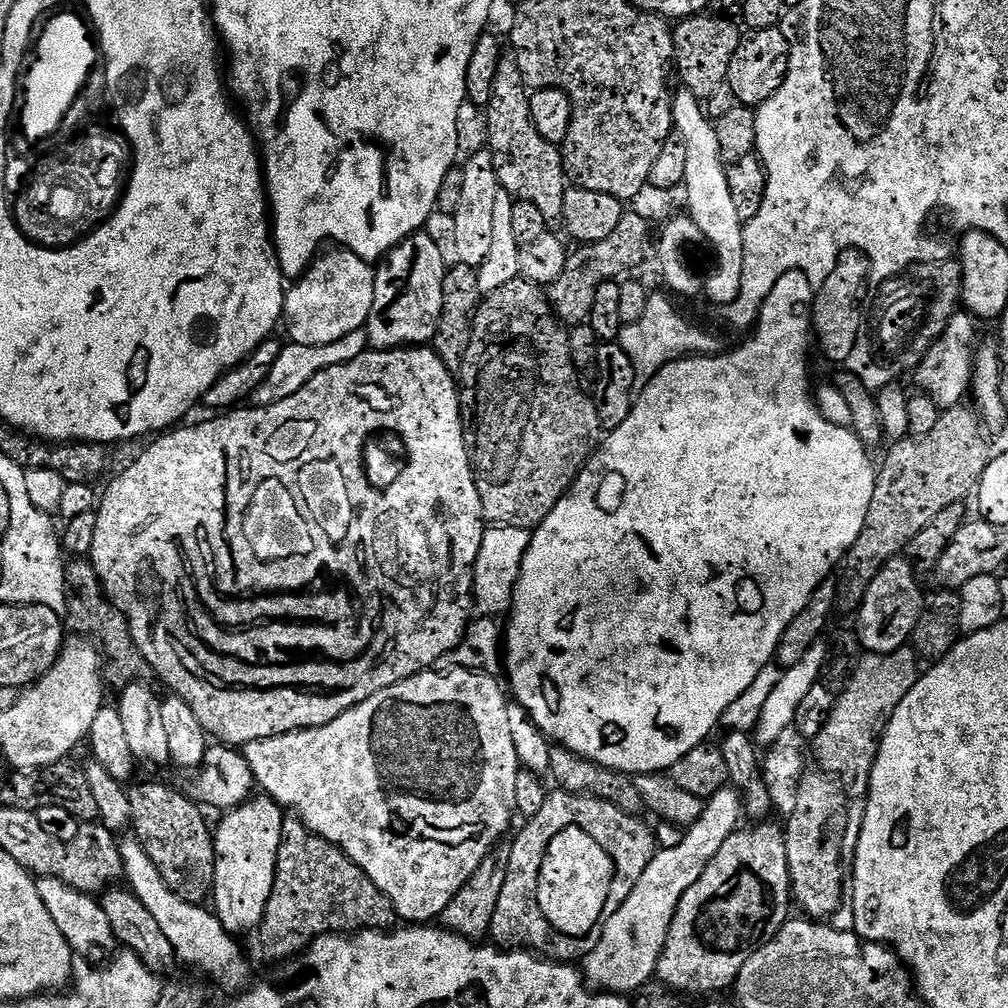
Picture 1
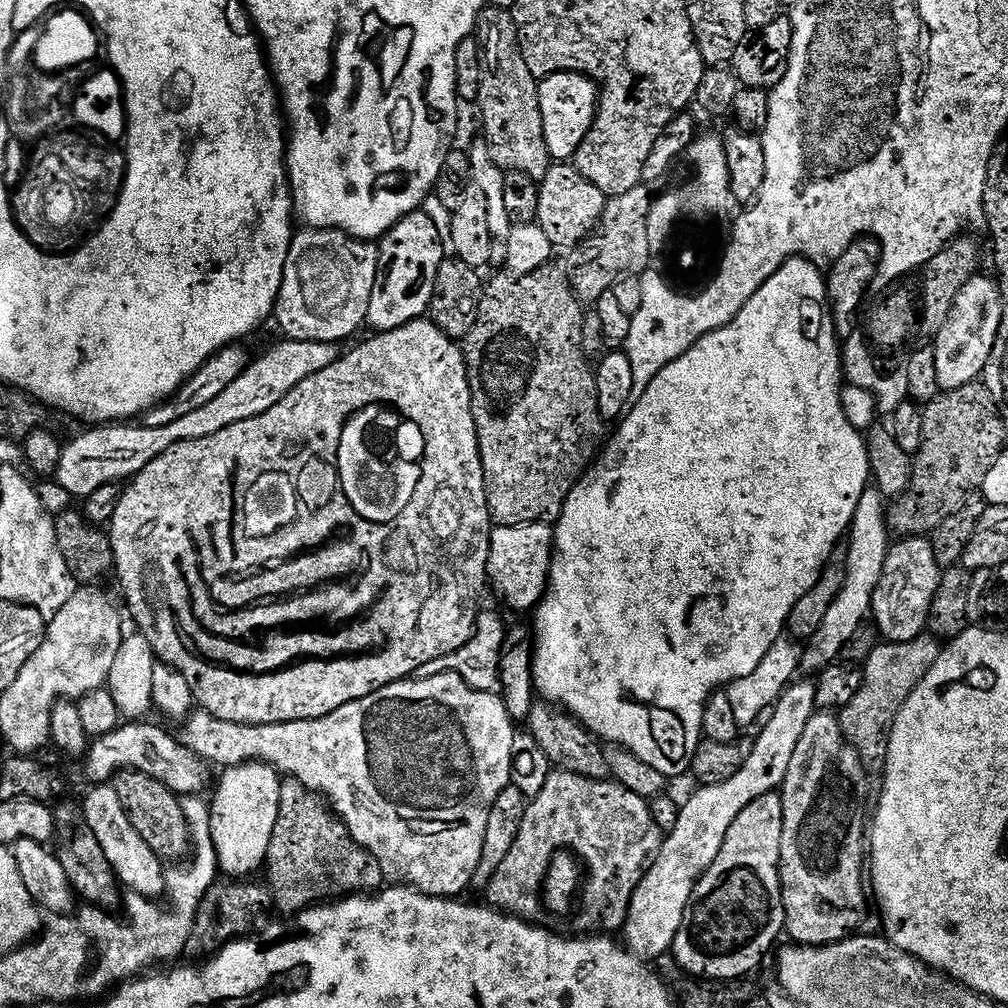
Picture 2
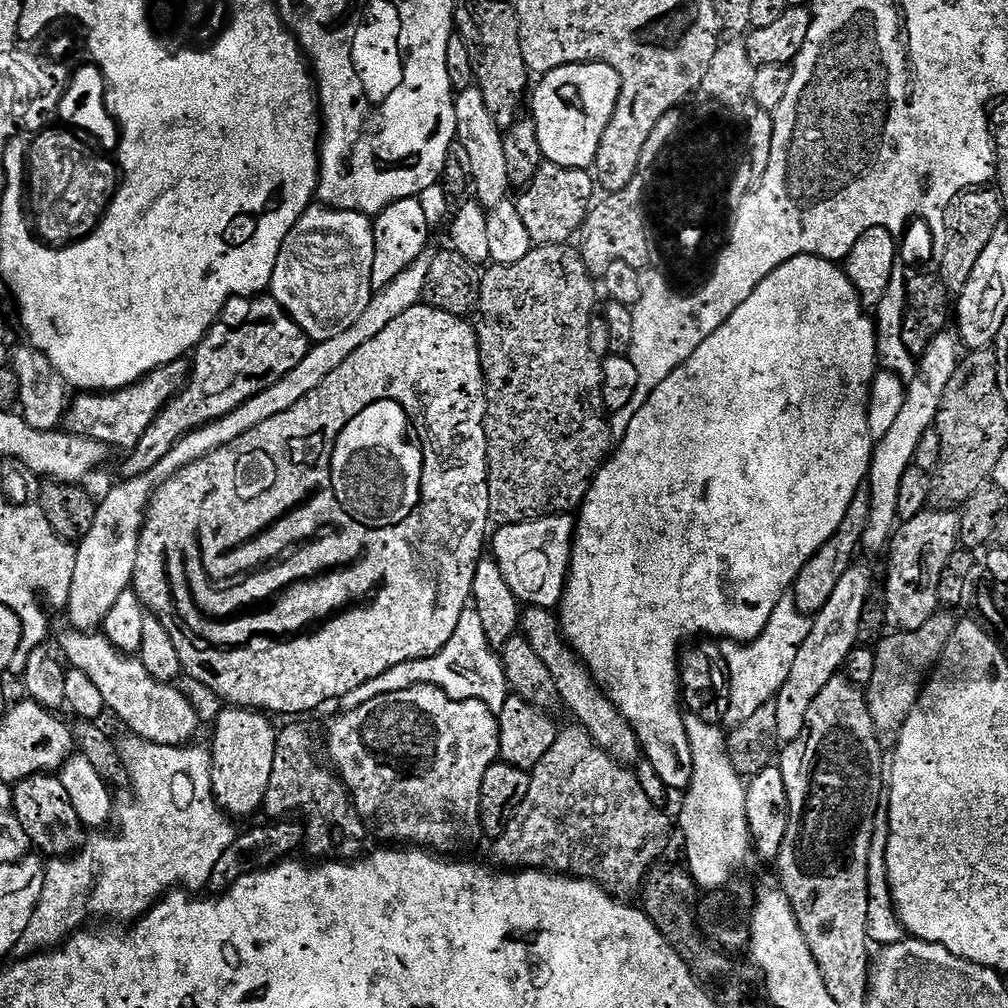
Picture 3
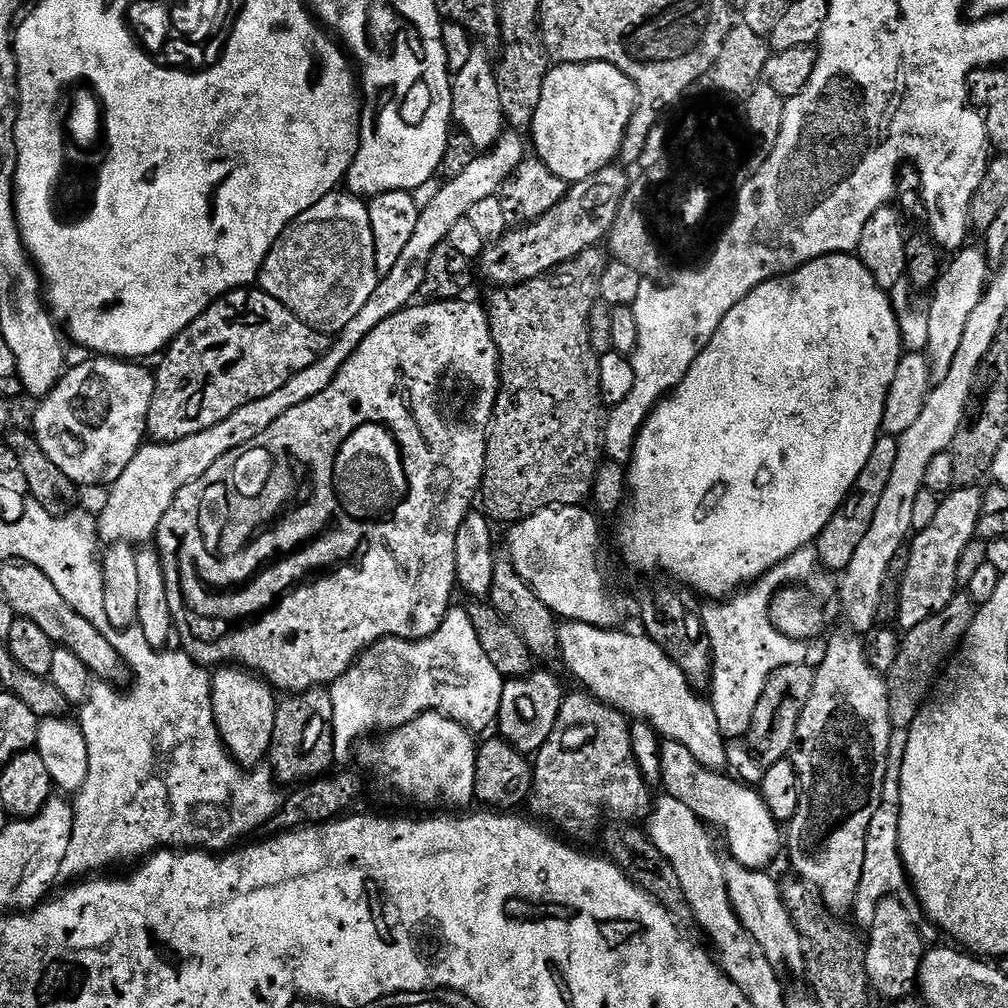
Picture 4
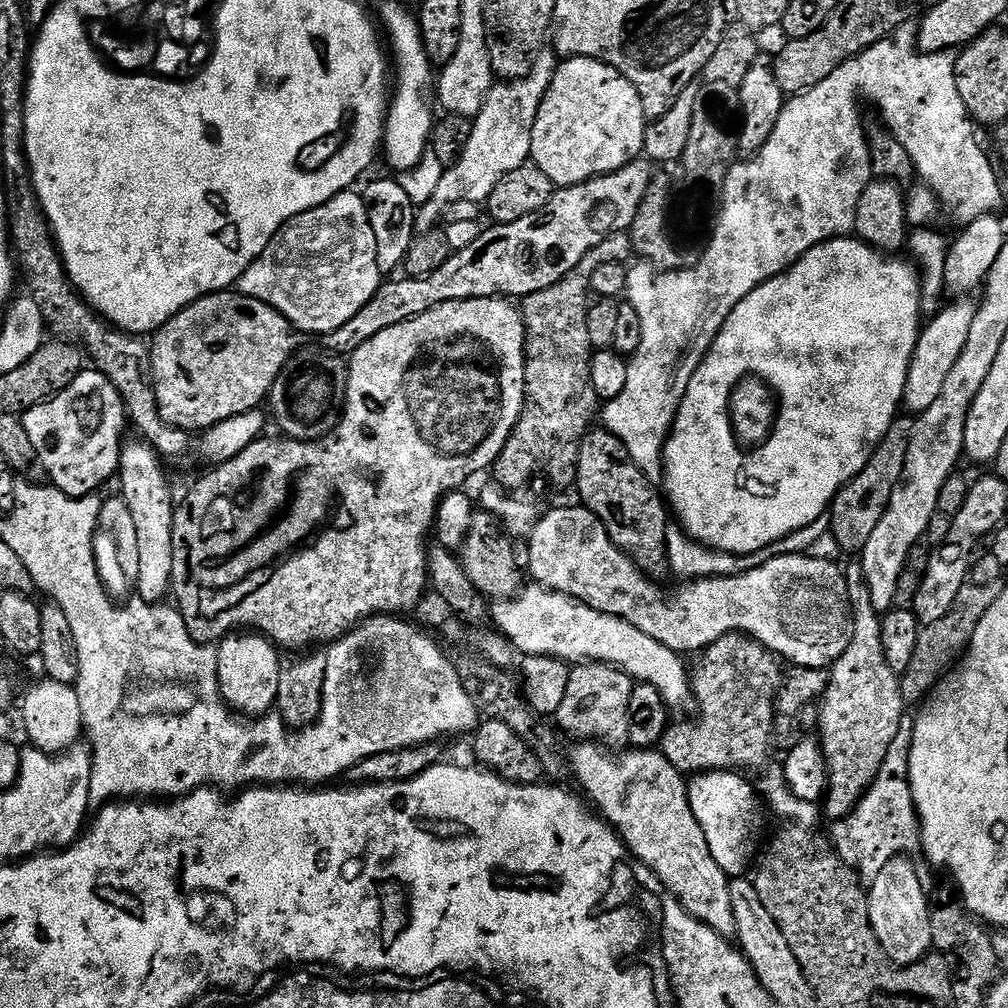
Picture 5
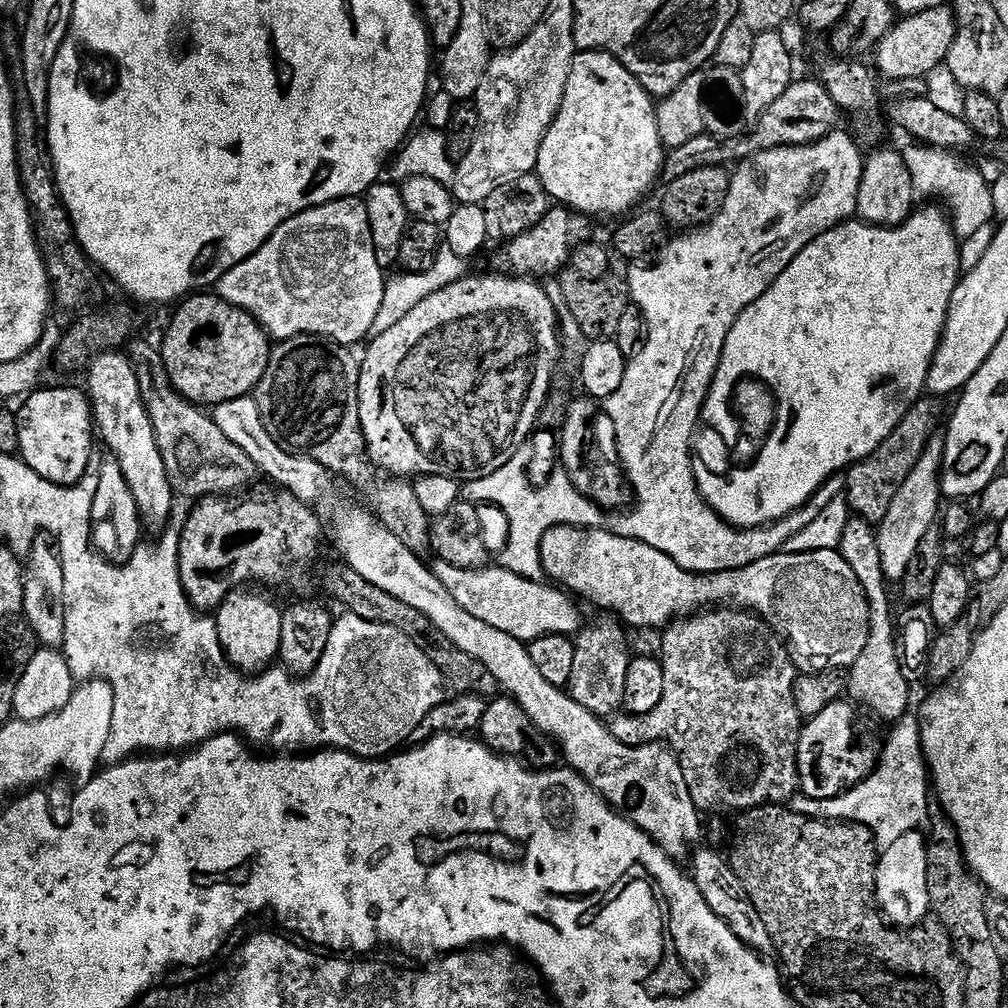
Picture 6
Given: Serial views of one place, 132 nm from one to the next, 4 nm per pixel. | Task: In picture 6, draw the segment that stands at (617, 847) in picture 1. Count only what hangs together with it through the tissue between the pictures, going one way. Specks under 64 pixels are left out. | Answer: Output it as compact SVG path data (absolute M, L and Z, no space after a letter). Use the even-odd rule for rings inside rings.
M612 620L585 627L575 637L574 674L570 674L567 687L578 706L586 706L586 710L601 718L612 718L624 708L626 678L631 666L630 654L623 644L625 625Z

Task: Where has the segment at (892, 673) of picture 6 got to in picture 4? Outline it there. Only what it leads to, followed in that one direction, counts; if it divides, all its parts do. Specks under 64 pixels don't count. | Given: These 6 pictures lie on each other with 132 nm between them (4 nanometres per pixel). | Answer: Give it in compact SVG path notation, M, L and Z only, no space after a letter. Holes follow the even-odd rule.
M847 634L848 636L836 636L828 644L820 664L815 665L816 677L814 678L814 690L810 690L810 698L806 698L806 710L802 710L802 718L798 722L798 734L796 735L796 747L790 753L790 759L800 787L798 798L798 810L794 818L786 824L786 856L792 863L792 868L812 888L820 891L819 903L833 914L844 914L853 907L856 902L858 882L862 876L862 862L866 858L866 834L870 830L870 821L874 818L874 810L878 810L882 798L882 786L886 782L886 762L890 750L890 738L893 734L893 726L890 722L890 704L888 702L888 682L881 673L870 666L870 662L864 653L864 642L859 635Z

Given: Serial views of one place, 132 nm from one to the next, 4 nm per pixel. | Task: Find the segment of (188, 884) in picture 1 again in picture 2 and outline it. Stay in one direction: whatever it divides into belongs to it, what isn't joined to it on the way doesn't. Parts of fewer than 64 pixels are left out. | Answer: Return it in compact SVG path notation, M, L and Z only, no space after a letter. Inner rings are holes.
M131 770L121 771L115 777L114 787L118 798L122 798L122 806L134 830L142 834L146 846L150 846L150 850L154 850L161 861L180 862L189 855L192 828L188 825L181 797L171 792L162 782L158 782L158 778L150 778L150 774Z

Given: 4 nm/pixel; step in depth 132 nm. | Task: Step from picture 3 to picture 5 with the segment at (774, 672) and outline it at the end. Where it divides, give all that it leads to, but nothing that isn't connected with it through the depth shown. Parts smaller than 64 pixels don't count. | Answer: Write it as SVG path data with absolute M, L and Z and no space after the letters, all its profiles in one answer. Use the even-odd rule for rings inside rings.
M825 514L818 517L814 522L810 522L810 526L806 526L802 530L794 530L794 534L790 534L762 550L751 552L748 556L731 556L728 552L717 552L715 548L705 548L704 545L693 540L687 532L679 527L672 526L668 530L667 567L670 569L670 572L672 568L674 575L684 576L680 578L688 582L709 576L737 576L739 572L749 572L751 568L762 566L773 556L795 556L807 553L808 548L813 546L814 542L817 542L823 535L830 532L831 527L831 515Z

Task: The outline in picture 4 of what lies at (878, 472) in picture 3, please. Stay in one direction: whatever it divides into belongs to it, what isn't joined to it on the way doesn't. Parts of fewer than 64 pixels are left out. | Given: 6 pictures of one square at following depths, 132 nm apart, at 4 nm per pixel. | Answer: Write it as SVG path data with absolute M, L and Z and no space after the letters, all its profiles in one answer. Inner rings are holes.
M979 247L976 248L964 248L949 264L945 263L940 273L940 279L937 280L935 288L930 292L928 308L930 336L926 355L933 381L946 378L946 373L954 362L954 354L958 354L958 345L962 343L962 334L966 331L966 321L970 319L970 314L974 314L978 302L982 302L984 289L990 283L990 270L988 274L990 261Z

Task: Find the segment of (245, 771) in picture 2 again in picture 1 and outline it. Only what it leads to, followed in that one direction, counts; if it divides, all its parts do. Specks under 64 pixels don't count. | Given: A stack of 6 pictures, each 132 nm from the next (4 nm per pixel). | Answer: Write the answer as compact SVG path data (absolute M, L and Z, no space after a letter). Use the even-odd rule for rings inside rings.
M256 794L245 804L225 811L221 816L224 817L220 825L214 828L216 869L210 904L227 932L255 933L264 920L270 894L274 890L286 812L271 796Z

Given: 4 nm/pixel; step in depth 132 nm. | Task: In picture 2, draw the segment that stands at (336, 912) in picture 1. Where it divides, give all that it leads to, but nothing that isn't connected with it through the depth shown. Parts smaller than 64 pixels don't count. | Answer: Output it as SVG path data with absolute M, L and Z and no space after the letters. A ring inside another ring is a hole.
M284 778L280 782L278 822L274 825L274 838L270 838L267 872L266 883L272 890L275 911L284 912L280 914L295 914L306 908L357 894L375 894L386 884L382 866L378 866L378 858L374 858L368 848L354 842L344 821L332 811L332 805L319 792L310 790L295 778Z

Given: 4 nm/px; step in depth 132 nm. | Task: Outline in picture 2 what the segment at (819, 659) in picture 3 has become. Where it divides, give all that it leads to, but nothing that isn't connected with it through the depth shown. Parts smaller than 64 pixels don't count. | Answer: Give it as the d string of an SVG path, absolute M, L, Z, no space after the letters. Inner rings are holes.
M811 679L802 680L789 684L788 689L772 705L763 721L764 729L754 736L752 753L750 758L746 758L746 766L742 766L742 770L738 770L738 774L734 774L734 778L726 778L726 782L697 787L697 792L688 801L683 801L678 814L678 824L674 826L672 832L665 835L664 844L656 856L656 861L648 868L638 890L632 895L622 936L625 936L623 939L626 941L627 947L637 956L653 958L652 956L660 956L663 952L664 955L671 953L672 943L682 926L682 918L686 914L686 906L692 901L694 886L704 877L704 871L712 865L714 858L718 858L718 850L722 850L726 830L730 830L734 818L738 818L738 814L742 814L742 810L746 810L746 806L750 806L750 802L754 802L754 798L762 798L762 794L775 792L783 785L786 770L790 770L790 758L794 758L794 750L798 750L798 742L802 742L806 722L810 722L810 718L818 711L815 683Z

